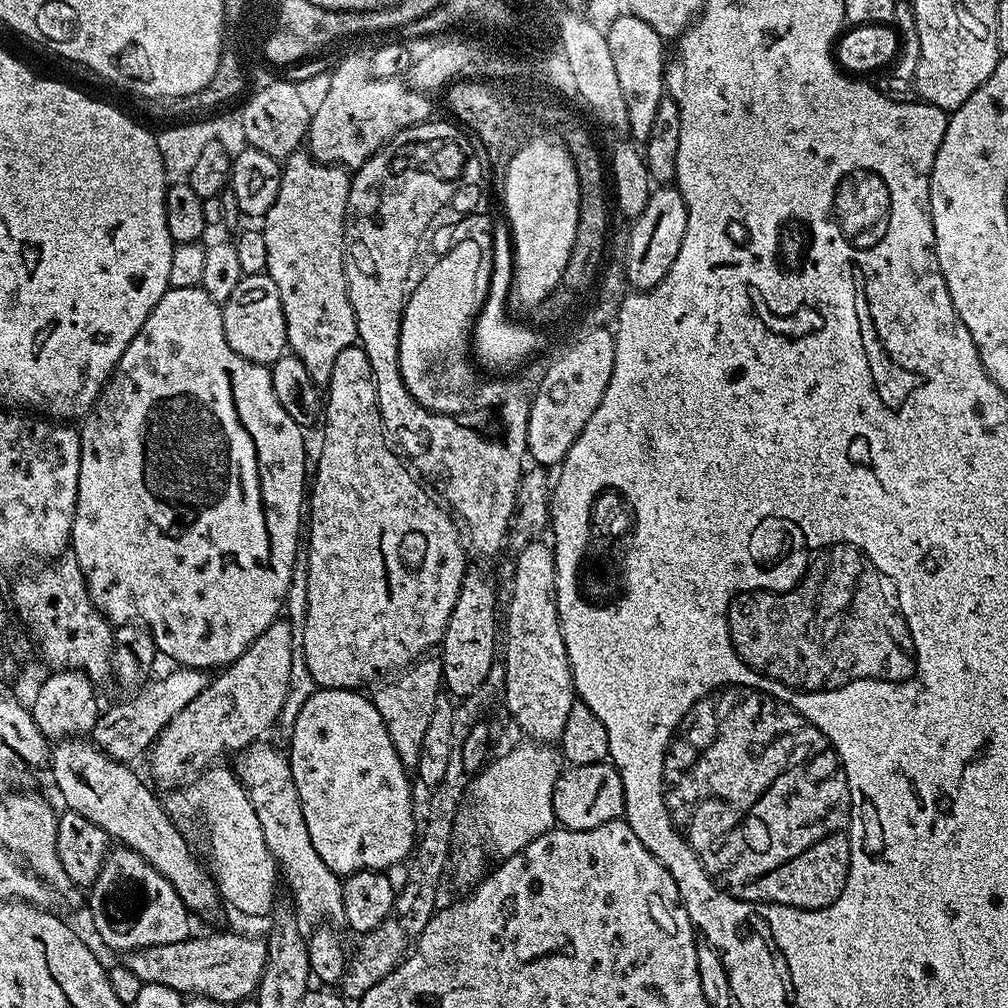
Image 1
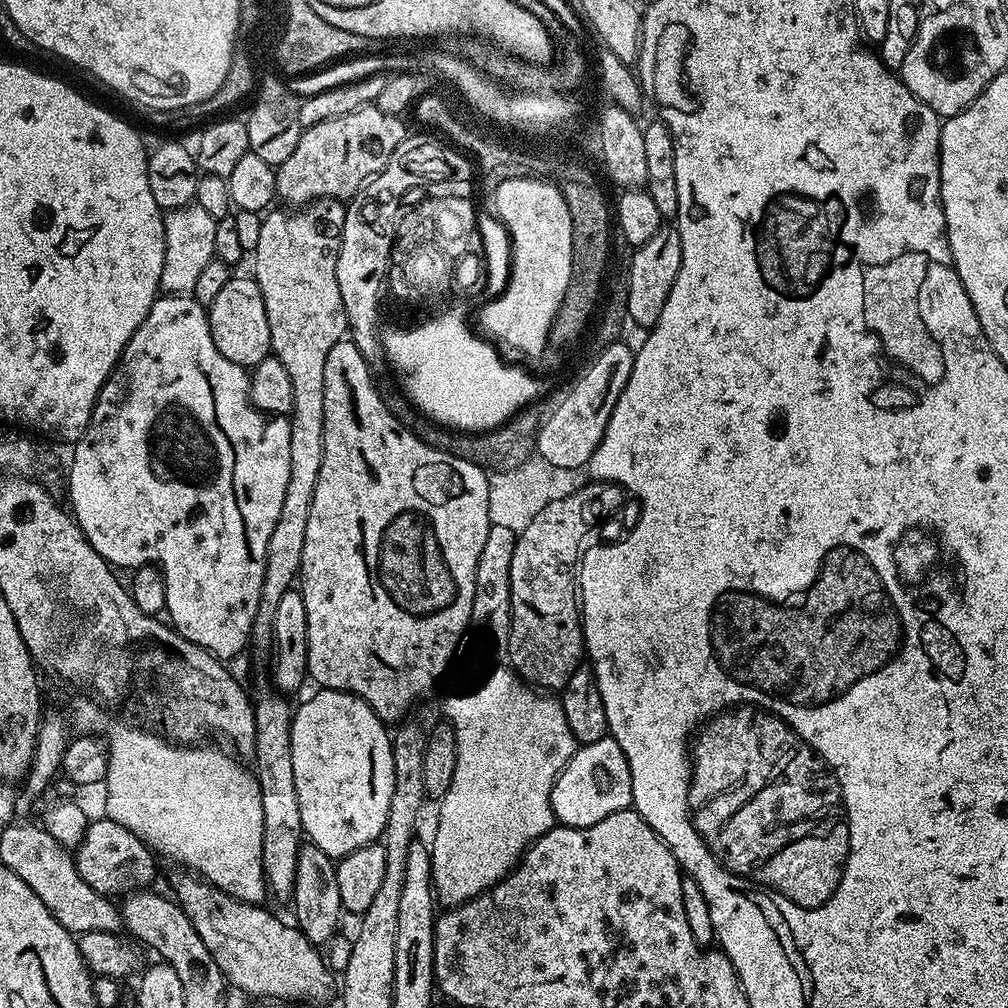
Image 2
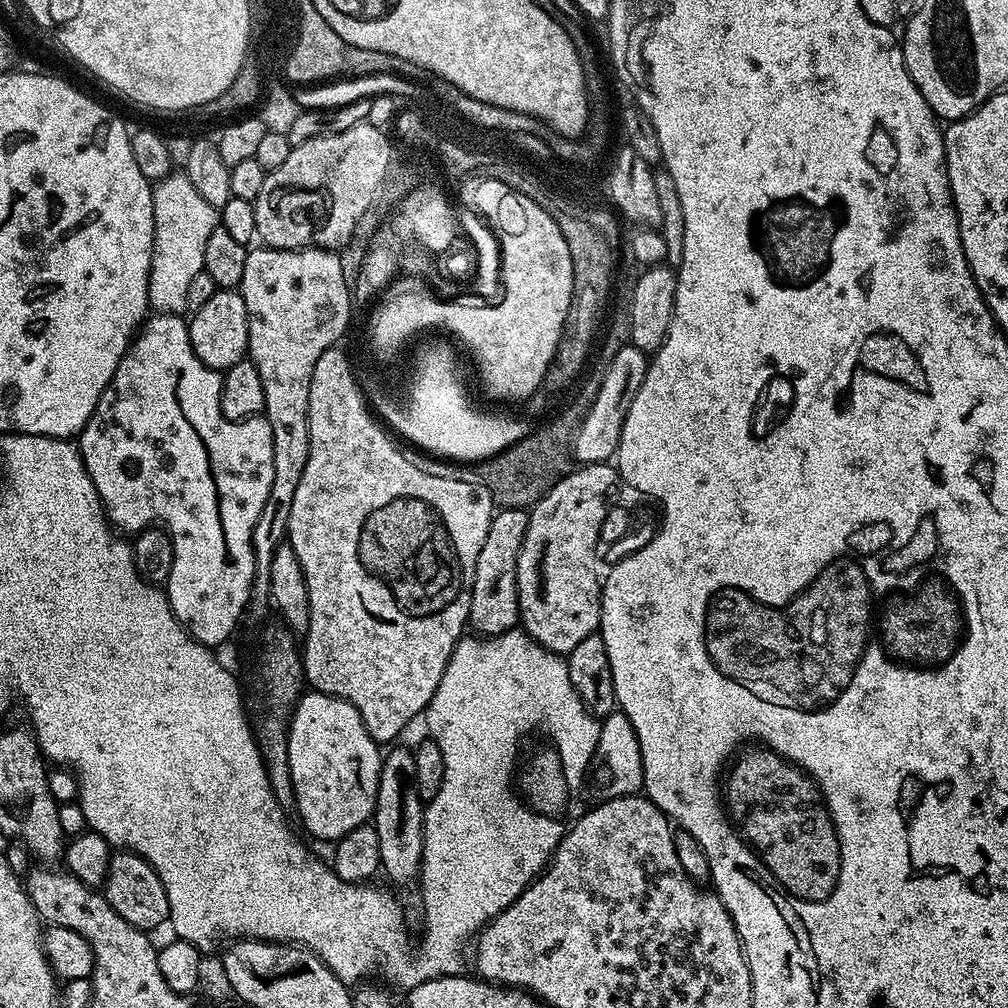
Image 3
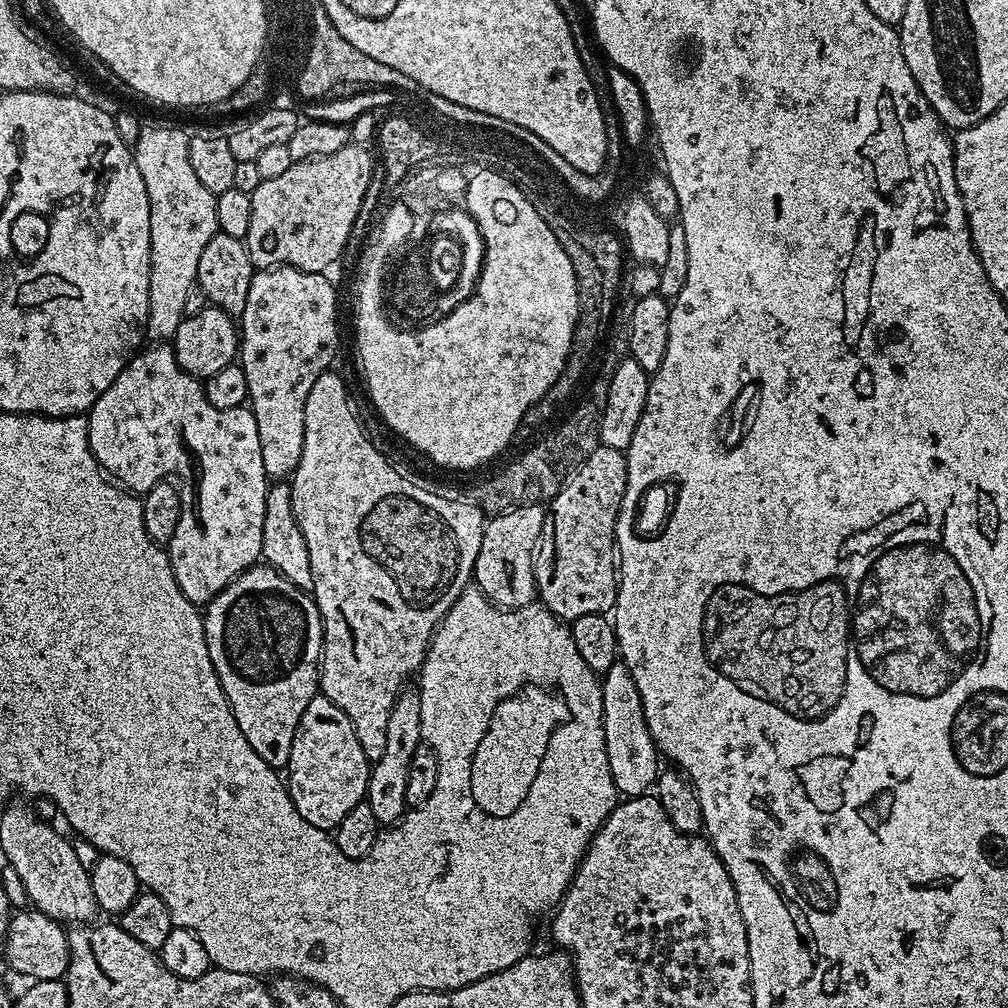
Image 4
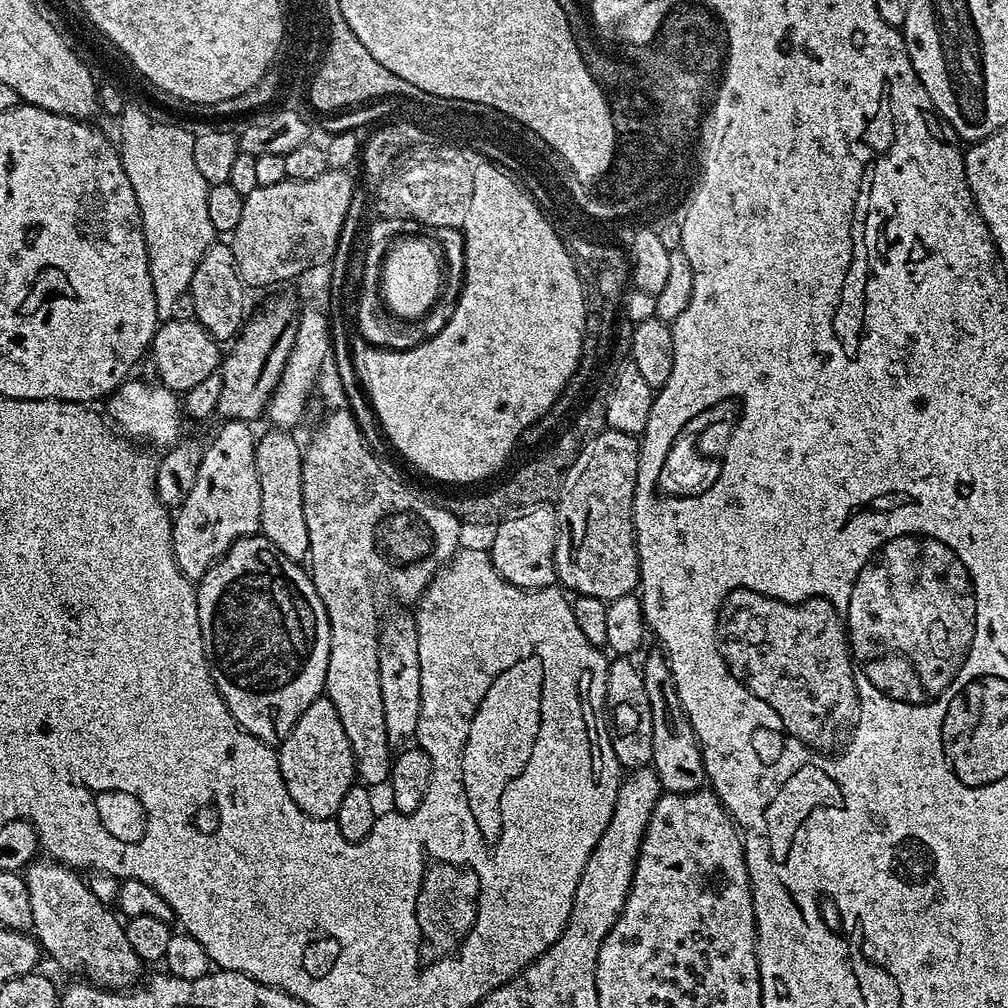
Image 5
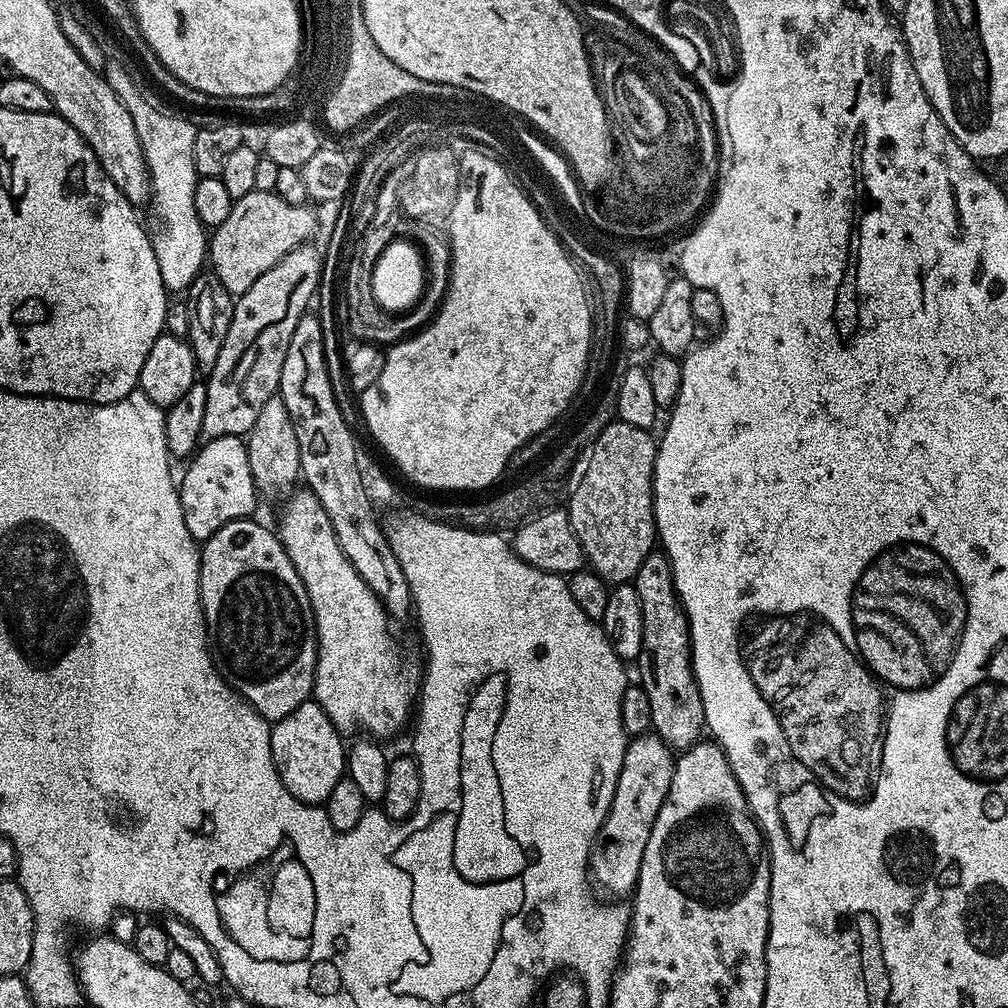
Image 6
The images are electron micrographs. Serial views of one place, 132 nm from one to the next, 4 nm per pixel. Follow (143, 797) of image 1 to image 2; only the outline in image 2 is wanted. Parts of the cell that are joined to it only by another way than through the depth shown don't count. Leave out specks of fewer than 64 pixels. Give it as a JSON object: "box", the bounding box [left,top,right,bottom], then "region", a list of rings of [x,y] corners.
{"box":[172,870,333,1004],"region":[[[176,870],[173,874],[172,892],[231,987],[233,984],[252,996],[301,1000],[304,1004],[320,1004],[331,998],[333,973],[321,949],[312,944],[295,923],[279,920],[260,904],[236,900],[203,876],[188,870]]]}

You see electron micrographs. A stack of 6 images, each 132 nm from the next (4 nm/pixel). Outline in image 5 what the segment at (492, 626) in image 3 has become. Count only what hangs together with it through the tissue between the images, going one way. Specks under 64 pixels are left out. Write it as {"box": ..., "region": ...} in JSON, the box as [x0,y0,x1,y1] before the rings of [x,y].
{"box":[490,504,557,588],"region":[[[535,504],[527,512],[495,525],[490,555],[494,570],[506,582],[519,588],[550,588],[557,583],[554,546],[556,545],[556,510],[552,504]]]}

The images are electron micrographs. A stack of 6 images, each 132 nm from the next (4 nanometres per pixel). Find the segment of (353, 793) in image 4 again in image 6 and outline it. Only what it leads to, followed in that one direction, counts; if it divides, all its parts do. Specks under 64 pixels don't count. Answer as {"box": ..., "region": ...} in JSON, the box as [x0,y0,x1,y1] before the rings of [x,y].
{"box":[270,698,346,805],"region":[[[309,698],[286,718],[272,724],[270,750],[282,786],[304,804],[323,805],[330,790],[346,776],[346,740],[315,699]]]}

